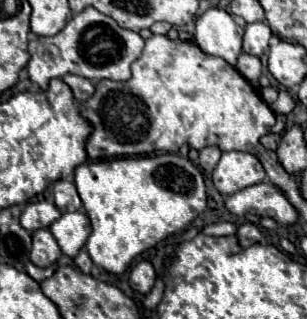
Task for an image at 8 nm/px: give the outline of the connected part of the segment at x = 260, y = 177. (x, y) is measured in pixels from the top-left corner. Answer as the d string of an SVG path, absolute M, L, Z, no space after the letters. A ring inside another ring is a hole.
M223 152L213 170L213 184L223 196L231 196L247 186L259 184L267 178L257 156L249 152Z

